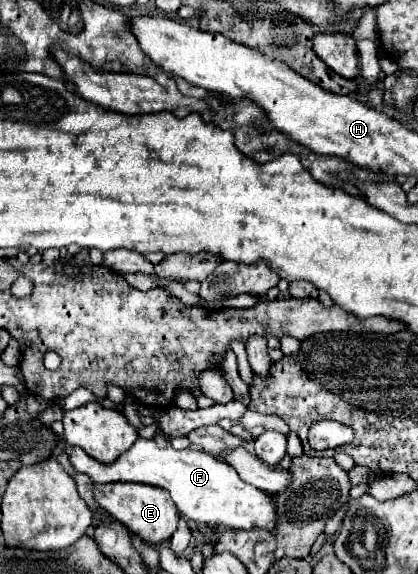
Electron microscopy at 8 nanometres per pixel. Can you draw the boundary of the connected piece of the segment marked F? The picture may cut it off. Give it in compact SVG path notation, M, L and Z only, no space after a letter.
M156 434L150 440L138 438L136 444L128 452L124 452L124 456L120 456L114 464L100 464L98 460L92 460L92 456L88 456L82 448L66 444L64 436L56 438L58 442L62 442L62 450L68 454L72 468L86 474L94 484L142 482L164 488L170 492L172 502L176 504L180 514L196 524L224 524L244 530L252 526L276 526L276 504L266 492L244 484L232 466L216 460L206 452L194 452L190 448L174 450L170 446L170 440L166 440L162 434Z

